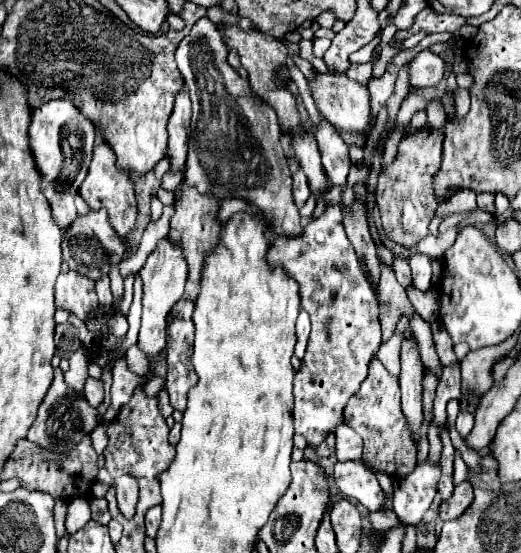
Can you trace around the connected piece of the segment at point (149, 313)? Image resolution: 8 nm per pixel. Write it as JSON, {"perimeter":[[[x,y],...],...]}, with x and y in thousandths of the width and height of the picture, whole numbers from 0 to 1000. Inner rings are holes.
{"perimeter":[[[322,432],[303,439],[303,447],[284,461],[276,483],[269,486],[269,501],[276,512],[276,533],[273,533],[273,591],[265,606],[265,627],[280,642],[303,642],[319,624],[319,577],[330,562],[330,552],[349,541],[353,515],[357,515],[357,468],[342,443],[330,443]]]}

